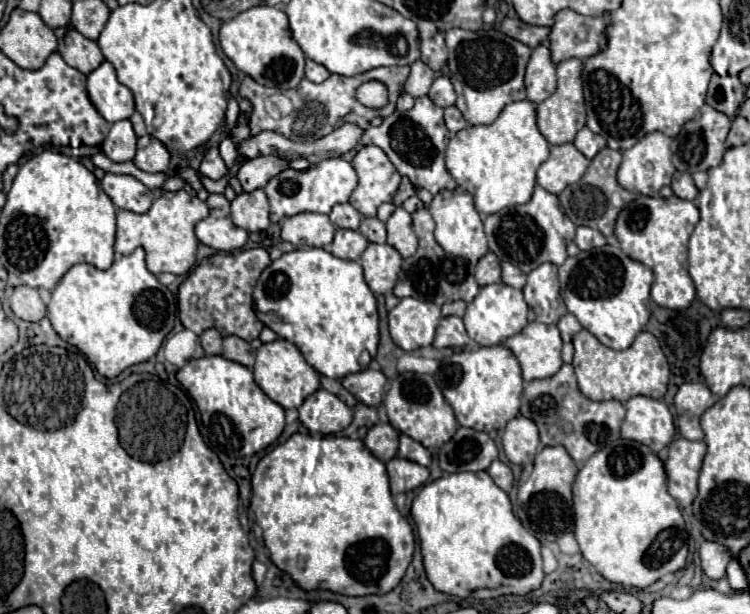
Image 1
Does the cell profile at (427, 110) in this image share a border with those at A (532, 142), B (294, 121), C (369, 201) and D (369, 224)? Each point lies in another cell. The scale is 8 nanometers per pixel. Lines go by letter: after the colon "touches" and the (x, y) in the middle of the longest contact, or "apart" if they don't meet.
A: touches (445, 163)
B: touches (388, 115)
C: touches (386, 156)
D: apart

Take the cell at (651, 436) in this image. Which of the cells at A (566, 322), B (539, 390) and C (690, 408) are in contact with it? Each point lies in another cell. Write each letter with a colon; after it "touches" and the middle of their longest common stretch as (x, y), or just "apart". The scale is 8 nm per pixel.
A: apart
B: touches (622, 421)
C: touches (674, 420)

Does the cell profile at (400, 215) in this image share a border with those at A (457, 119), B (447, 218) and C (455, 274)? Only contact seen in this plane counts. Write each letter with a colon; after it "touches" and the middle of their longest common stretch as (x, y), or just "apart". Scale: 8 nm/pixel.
A: apart
B: apart
C: touches (416, 237)

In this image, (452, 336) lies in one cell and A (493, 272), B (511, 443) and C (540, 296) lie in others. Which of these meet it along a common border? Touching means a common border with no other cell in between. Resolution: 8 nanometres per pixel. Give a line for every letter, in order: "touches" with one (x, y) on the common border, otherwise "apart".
A: apart
B: apart
C: apart

